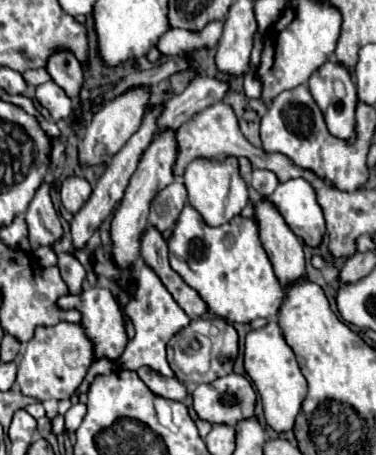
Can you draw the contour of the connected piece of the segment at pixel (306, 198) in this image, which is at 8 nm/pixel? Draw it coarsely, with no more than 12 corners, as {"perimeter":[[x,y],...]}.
{"perimeter":[[288,179],[266,199],[288,227],[316,247],[326,233],[312,183]]}

